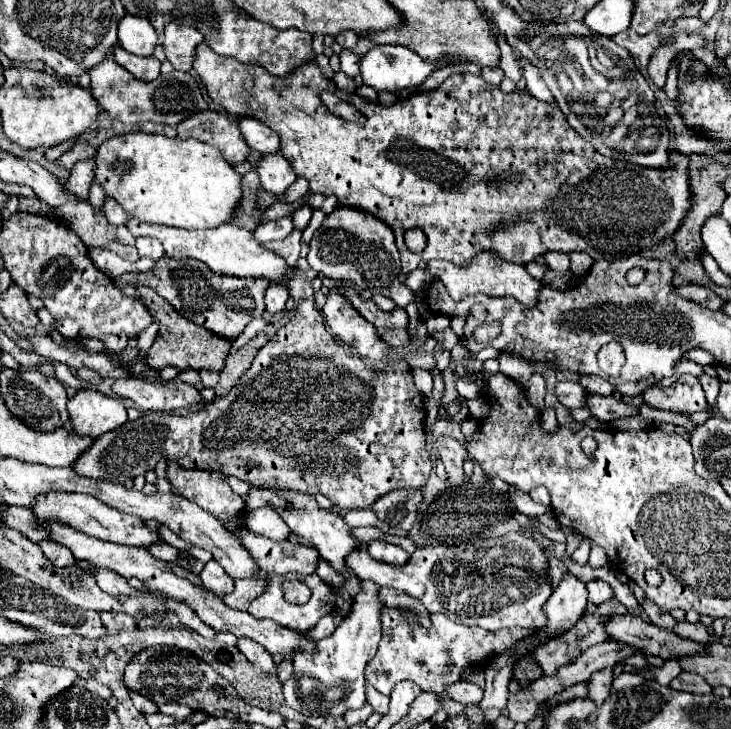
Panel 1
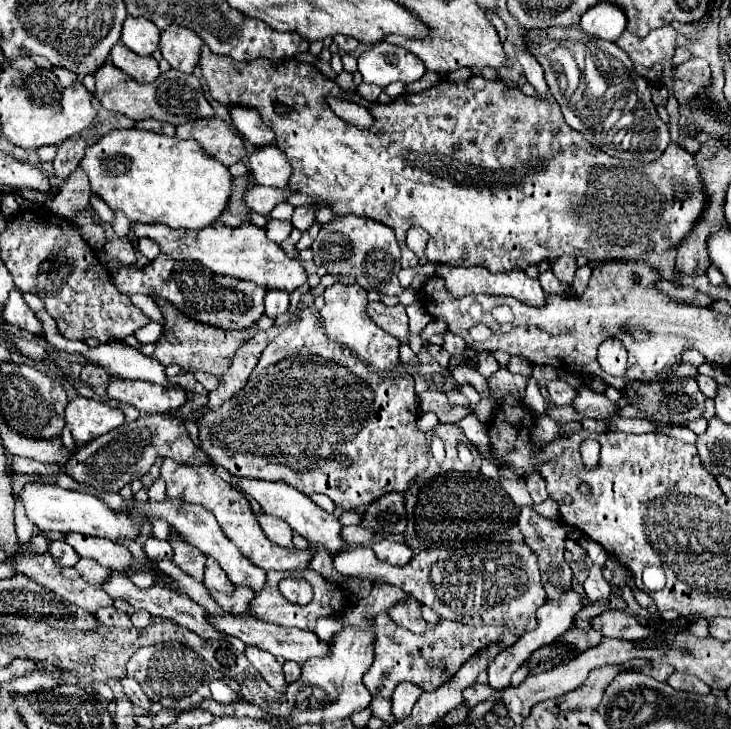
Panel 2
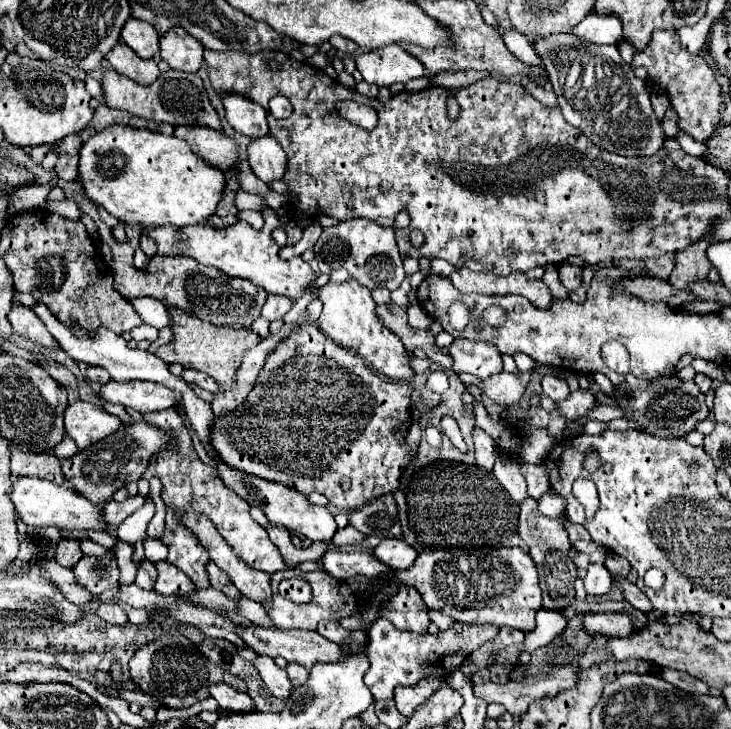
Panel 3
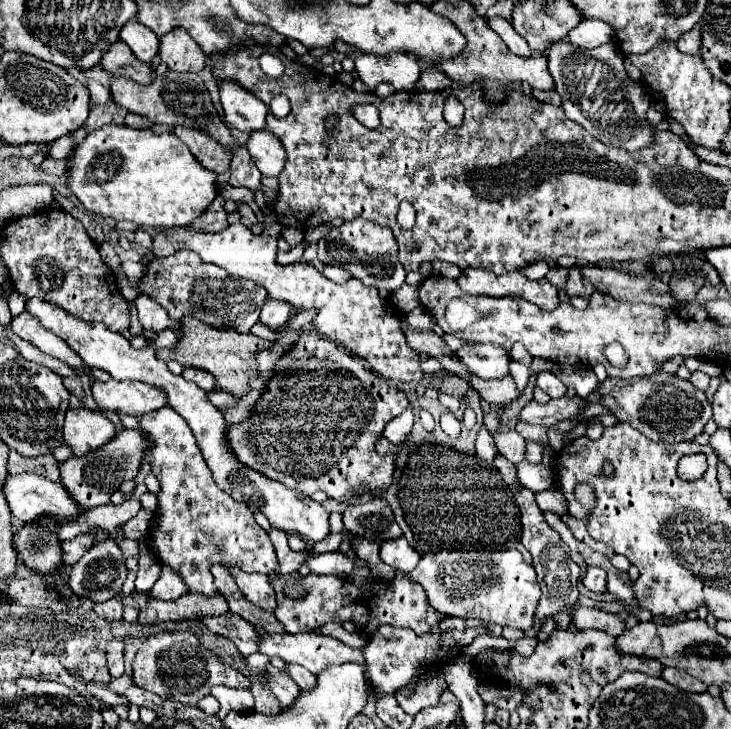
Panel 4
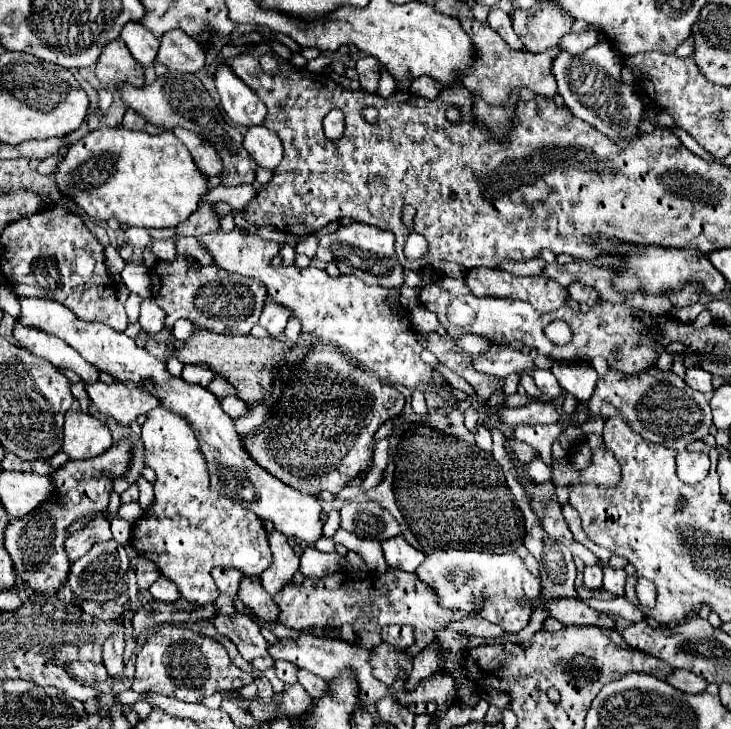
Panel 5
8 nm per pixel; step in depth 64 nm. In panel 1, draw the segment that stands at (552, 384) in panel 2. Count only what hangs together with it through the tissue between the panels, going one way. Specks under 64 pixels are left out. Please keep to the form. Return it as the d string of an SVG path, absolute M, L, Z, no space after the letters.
M558 382L556 384L556 398L566 408L582 408L584 406L584 394L586 390L576 382Z

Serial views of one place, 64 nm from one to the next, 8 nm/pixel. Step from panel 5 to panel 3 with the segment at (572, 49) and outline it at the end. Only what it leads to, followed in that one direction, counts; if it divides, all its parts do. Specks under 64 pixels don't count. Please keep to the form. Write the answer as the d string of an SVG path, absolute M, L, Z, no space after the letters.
M586 16L574 30L574 36L588 44L620 44L622 42L622 24L614 16Z

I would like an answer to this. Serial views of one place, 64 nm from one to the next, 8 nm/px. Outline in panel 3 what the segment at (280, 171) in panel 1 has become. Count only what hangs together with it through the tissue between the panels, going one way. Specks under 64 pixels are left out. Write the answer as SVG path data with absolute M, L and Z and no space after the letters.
M270 134L254 138L250 142L248 160L254 174L266 184L272 180L280 180L286 172L286 152Z

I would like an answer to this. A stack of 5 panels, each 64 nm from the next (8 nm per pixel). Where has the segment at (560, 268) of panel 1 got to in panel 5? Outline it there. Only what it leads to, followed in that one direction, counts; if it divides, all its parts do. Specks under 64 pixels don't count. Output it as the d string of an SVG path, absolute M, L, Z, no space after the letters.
M572 284L572 286L568 286L568 292L570 292L570 296L572 296L576 302L580 302L580 304L588 304L588 306L600 304L600 302L598 302L598 300L600 300L598 292L596 292L594 288L584 286L584 284Z

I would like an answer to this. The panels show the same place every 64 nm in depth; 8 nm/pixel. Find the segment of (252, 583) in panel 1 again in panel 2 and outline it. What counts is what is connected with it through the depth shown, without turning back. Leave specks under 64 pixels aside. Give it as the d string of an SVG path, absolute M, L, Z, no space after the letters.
M236 588L232 596L216 590L208 590L208 592L224 612L232 612L232 614L244 614L248 610L250 600L254 598L254 592L248 592L248 588Z

